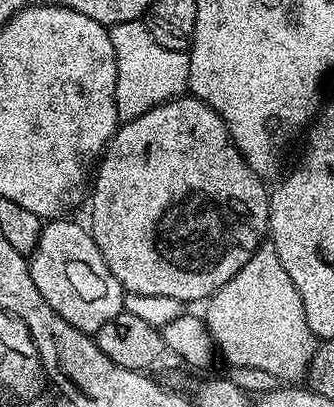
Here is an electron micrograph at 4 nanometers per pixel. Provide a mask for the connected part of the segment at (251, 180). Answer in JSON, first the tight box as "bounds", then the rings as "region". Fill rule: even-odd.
{"bounds":[91,95,271,303],"region":[[[192,95],[172,97],[170,101],[164,101],[161,105],[151,107],[151,111],[124,122],[113,134],[109,144],[105,146],[105,152],[99,158],[95,176],[91,181],[91,193],[93,189],[91,232],[111,275],[115,275],[115,279],[119,279],[121,288],[126,293],[147,295],[148,297],[167,295],[178,303],[185,303],[185,301],[200,301],[201,303],[212,297],[217,289],[223,287],[229,279],[236,275],[243,267],[243,263],[247,263],[247,259],[251,259],[254,251],[266,240],[271,193],[268,188],[265,190],[265,185],[266,182],[258,177],[255,171],[251,171],[251,167],[235,147],[223,119],[216,111]]]}

